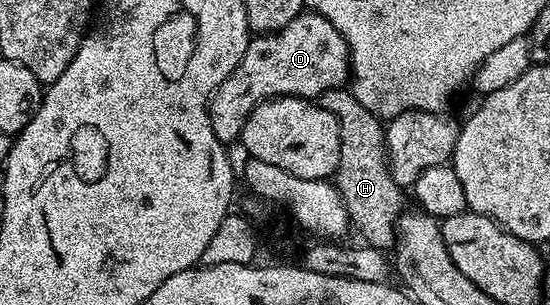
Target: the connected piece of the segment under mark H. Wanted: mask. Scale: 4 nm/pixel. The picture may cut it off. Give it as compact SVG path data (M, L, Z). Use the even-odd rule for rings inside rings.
M348 89L323 92L319 105L336 114L339 124L339 164L335 185L341 193L352 227L362 234L364 241L382 252L395 242L395 219L401 206L402 187L389 174L386 165L385 129L382 119L376 118Z

